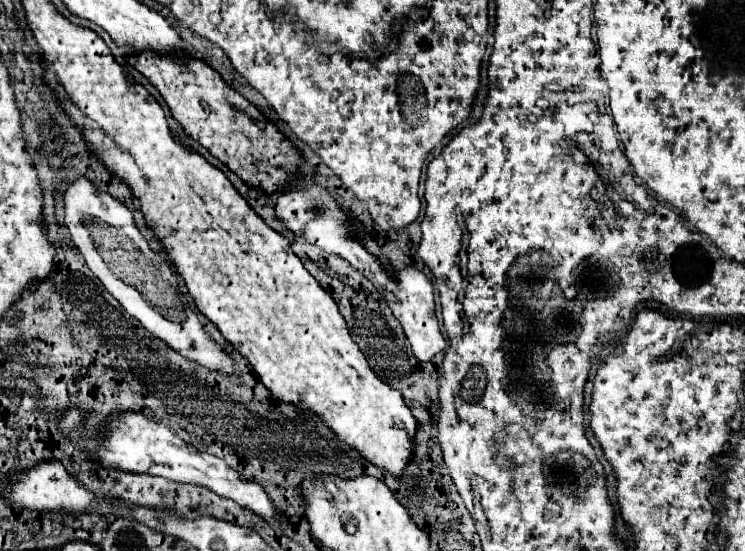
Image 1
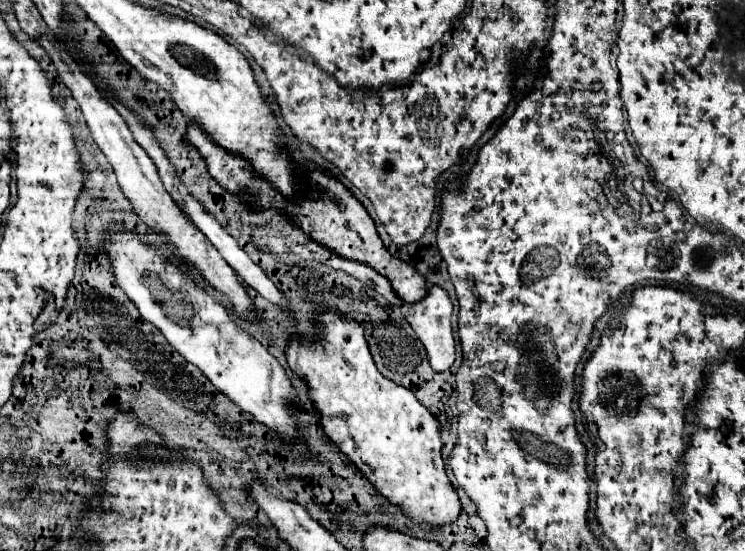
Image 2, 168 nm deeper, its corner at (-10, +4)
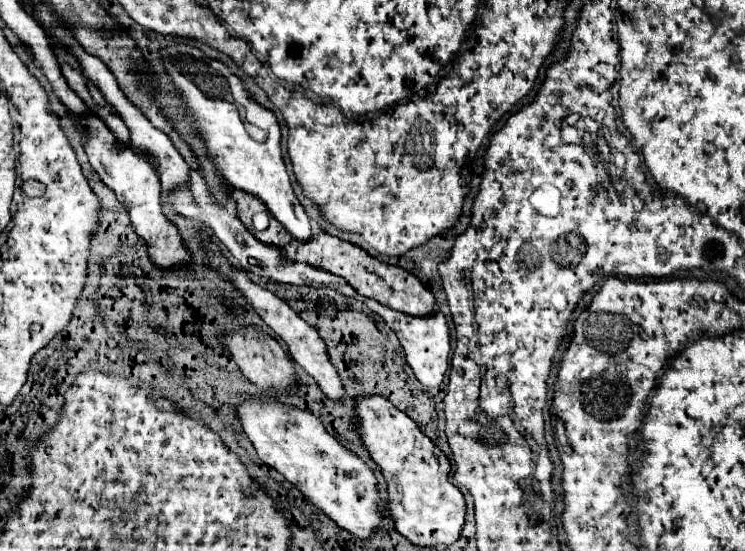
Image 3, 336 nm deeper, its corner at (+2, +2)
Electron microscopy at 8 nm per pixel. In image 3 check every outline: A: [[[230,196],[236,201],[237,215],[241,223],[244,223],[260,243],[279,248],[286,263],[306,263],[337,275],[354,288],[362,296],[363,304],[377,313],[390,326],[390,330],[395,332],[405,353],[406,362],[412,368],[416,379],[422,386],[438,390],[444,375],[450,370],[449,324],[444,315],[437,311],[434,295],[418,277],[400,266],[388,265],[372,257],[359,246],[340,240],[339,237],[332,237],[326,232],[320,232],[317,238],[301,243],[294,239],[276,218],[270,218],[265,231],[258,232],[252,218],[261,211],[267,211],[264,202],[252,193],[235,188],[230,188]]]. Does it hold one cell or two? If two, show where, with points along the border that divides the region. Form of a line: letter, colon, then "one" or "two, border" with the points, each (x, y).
A: two, border (363, 299), (365, 297), (374, 298), (381, 304), (413, 316), (421, 317), (437, 312)

